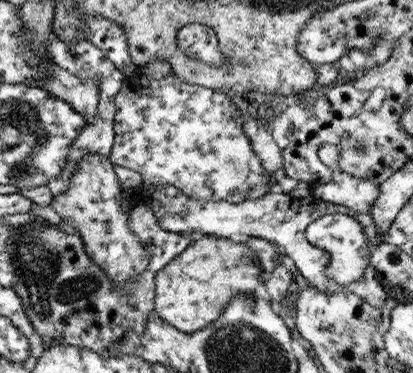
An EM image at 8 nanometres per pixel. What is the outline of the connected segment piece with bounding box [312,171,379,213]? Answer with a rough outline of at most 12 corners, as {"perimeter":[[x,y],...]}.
{"perimeter":[[341,171],[312,188],[326,202],[368,213],[379,197],[373,181]]}

